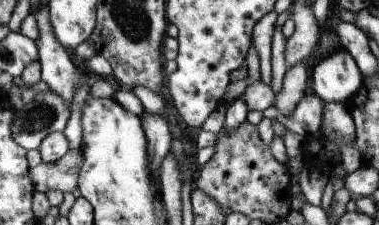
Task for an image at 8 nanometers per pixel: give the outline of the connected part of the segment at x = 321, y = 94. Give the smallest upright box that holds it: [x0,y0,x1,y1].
[309,51,361,103]

